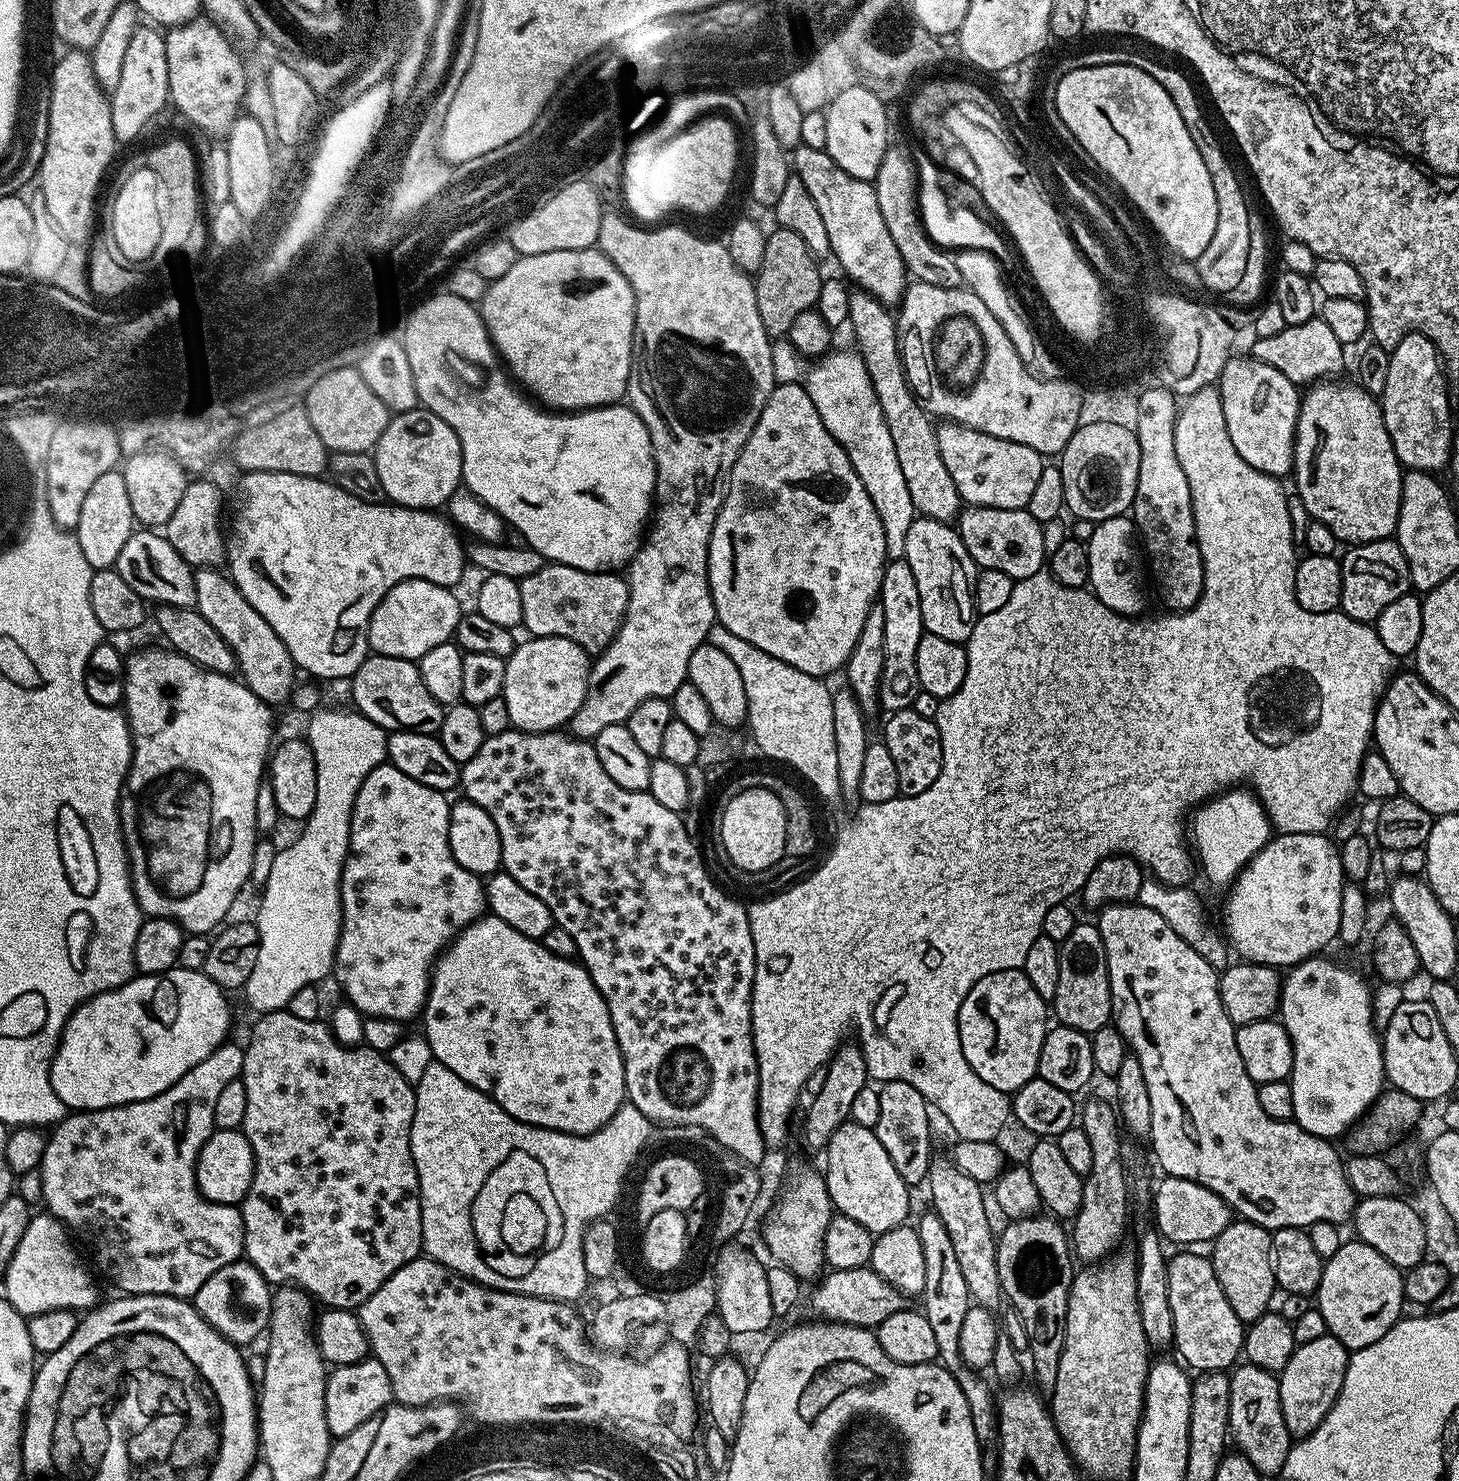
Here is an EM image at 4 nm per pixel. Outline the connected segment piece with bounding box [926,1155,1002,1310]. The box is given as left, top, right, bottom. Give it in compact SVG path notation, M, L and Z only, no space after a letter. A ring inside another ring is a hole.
M937 1155L928 1167L926 1188L932 1191L931 1207L942 1218L946 1230L950 1233L950 1242L954 1242L954 1255L958 1257L958 1266L966 1277L969 1297L979 1307L999 1309L1002 1304L998 1266L996 1265L997 1235L988 1221L988 1208L984 1205L985 1189L974 1178L962 1174L958 1166L952 1164L947 1155Z

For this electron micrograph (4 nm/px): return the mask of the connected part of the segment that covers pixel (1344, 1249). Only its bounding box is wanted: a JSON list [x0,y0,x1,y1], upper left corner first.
[1314,1238,1404,1350]

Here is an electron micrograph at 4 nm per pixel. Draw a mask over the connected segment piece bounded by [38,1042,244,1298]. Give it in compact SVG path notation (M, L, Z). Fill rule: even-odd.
M225 1042L214 1050L194 1070L190 1070L174 1086L170 1086L162 1094L154 1098L146 1098L129 1104L119 1104L113 1108L99 1108L82 1112L73 1111L65 1115L59 1124L51 1129L48 1136L48 1145L44 1151L44 1157L38 1169L40 1174L40 1191L42 1193L42 1204L47 1211L55 1216L61 1224L69 1229L84 1228L84 1236L92 1248L97 1248L100 1253L96 1256L96 1264L104 1271L104 1276L112 1284L120 1287L121 1293L129 1296L141 1296L142 1294L162 1294L163 1296L183 1296L185 1298L195 1297L198 1290L202 1290L202 1282L210 1278L210 1274L218 1274L222 1266L230 1266L236 1260L244 1256L244 1214L235 1204L215 1204L207 1200L196 1185L196 1159L214 1131L214 1101L218 1094L229 1083L241 1079L244 1071L244 1048L241 1045Z

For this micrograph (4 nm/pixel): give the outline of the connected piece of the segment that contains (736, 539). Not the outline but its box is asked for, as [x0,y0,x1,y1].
[708,383,888,678]

